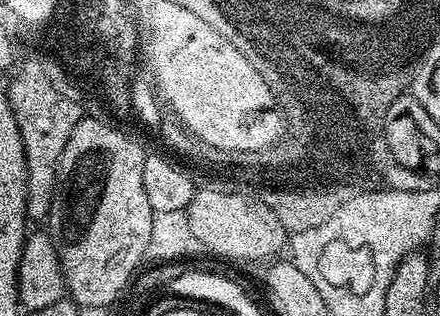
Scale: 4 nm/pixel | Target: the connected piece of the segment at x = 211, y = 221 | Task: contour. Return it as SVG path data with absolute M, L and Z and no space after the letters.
M199 187L185 213L192 234L209 255L223 256L226 260L269 261L288 244L288 229L282 224L282 217L266 204L254 204L246 190L221 192L218 188Z

